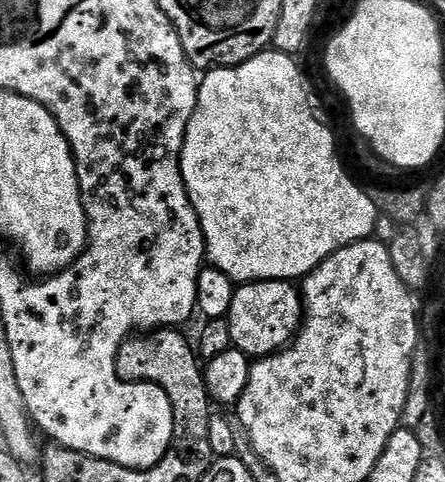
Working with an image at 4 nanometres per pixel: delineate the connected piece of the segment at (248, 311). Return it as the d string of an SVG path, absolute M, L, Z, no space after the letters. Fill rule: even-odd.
M253 280L238 285L233 306L225 317L229 322L231 342L247 356L274 356L295 339L303 322L303 298L294 283L285 280Z

